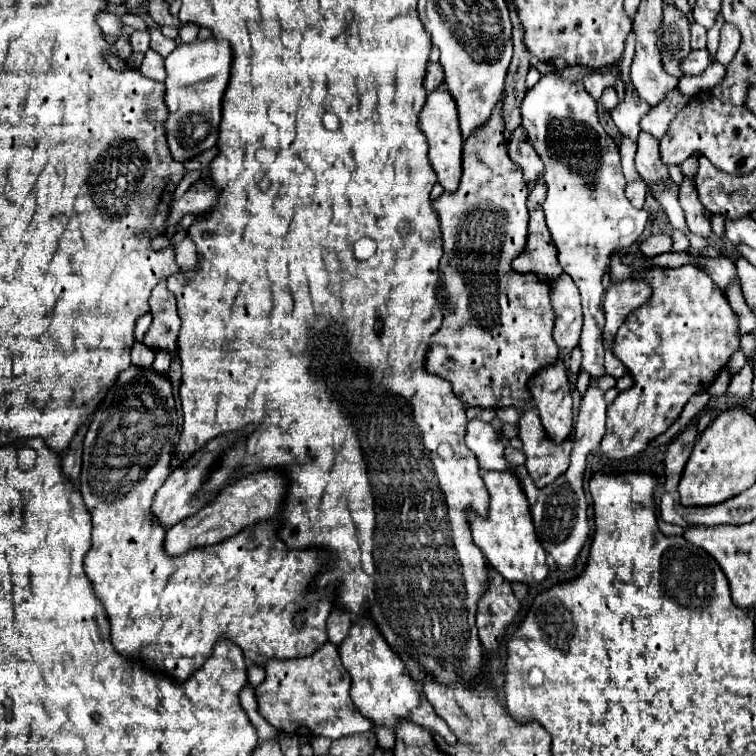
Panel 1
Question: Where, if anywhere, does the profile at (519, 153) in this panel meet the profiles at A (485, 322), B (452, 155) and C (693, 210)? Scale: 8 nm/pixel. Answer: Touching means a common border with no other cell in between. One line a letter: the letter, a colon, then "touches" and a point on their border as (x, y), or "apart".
A: touches (518, 166)
B: apart
C: apart

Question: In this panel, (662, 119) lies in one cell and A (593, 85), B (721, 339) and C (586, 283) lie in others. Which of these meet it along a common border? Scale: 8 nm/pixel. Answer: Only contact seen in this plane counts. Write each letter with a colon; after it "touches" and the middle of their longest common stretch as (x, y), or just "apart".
A: apart
B: apart
C: apart

